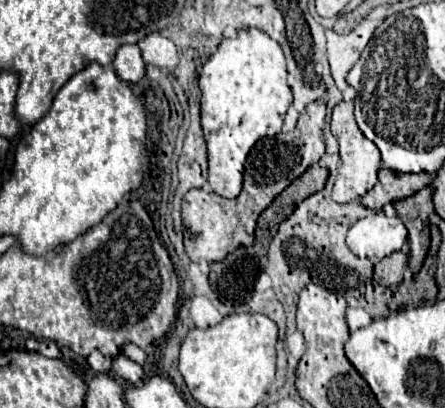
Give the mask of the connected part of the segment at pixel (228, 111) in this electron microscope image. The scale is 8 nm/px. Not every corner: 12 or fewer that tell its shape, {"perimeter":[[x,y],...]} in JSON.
{"perimeter":[[223,38],[199,74],[209,184],[237,198],[293,100],[281,46]]}

